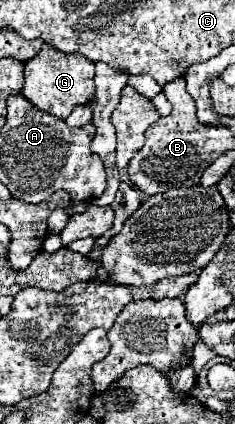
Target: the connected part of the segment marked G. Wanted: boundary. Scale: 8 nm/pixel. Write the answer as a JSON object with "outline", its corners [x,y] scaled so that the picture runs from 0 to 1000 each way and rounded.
{"outline":[[[191,104],[174,123],[106,151],[106,198],[89,217],[140,250],[166,250],[174,259],[277,283],[319,250],[370,245],[404,222],[396,175],[404,151],[387,142],[353,137],[345,127],[268,127]]]}

